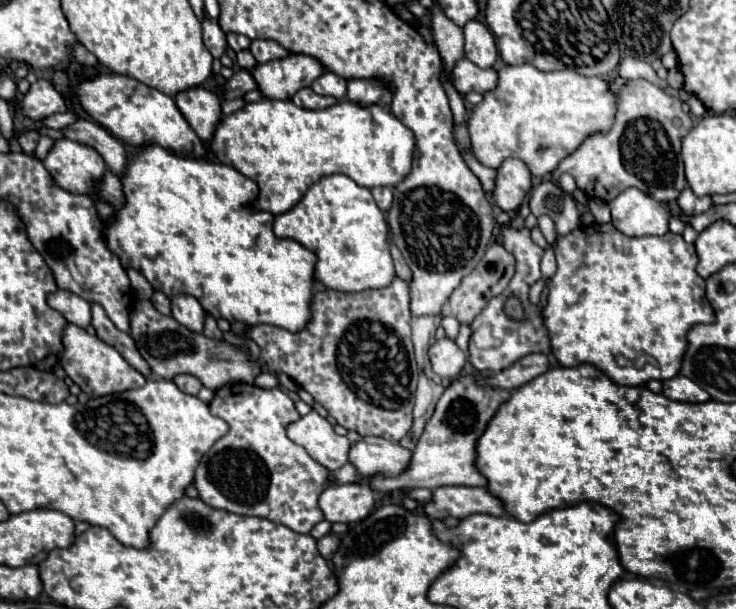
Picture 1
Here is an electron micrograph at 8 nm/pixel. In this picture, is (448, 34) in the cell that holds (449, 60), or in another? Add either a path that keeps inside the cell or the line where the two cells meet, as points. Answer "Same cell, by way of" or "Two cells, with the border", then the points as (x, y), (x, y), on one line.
Same cell, by way of (449, 47)

